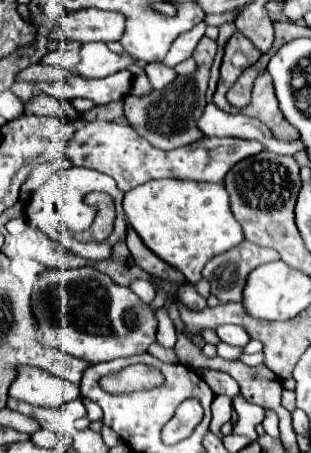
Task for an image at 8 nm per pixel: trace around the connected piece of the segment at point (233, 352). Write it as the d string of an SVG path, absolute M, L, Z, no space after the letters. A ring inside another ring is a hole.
M220 342L216 345L217 355L228 360L237 360L242 355L241 347L231 346Z

